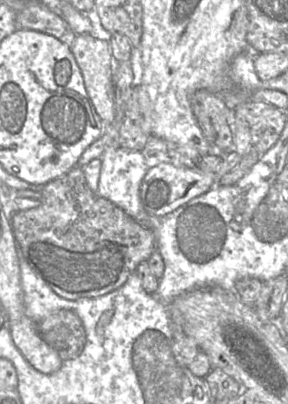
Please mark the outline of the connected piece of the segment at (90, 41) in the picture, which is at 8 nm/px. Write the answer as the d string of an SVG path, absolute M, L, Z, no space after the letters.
M76 34L69 46L81 70L85 89L101 120L109 123L114 117L113 64L108 40L90 34Z

